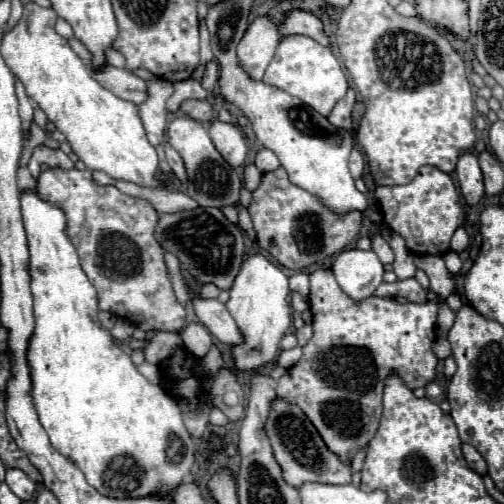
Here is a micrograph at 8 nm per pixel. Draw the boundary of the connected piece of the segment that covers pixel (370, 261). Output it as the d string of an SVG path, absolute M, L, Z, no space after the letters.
M345 250L341 252L333 266L331 272L339 286L343 288L345 294L349 294L353 300L363 300L369 298L375 288L383 282L383 264L377 258L373 250Z

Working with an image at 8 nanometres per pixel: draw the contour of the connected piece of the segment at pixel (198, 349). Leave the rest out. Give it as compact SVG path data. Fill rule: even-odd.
M199 322L187 324L187 326L181 330L181 338L183 338L183 346L185 346L191 354L195 354L195 356L199 356L199 358L203 358L203 356L209 352L211 344L213 344L209 330L207 330L203 324L199 324Z

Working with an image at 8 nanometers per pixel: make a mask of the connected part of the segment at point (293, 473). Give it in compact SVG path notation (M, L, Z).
M281 398L273 400L273 408L267 420L269 440L273 444L277 462L283 468L285 482L299 488L305 482L321 482L321 484L351 484L351 464L341 462L337 454L331 454L311 420L303 414L295 404L287 404Z

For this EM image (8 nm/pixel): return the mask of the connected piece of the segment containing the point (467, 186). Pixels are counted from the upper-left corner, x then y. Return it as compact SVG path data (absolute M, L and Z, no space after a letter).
M463 154L457 162L455 174L465 203L475 206L483 198L483 174L473 154Z

